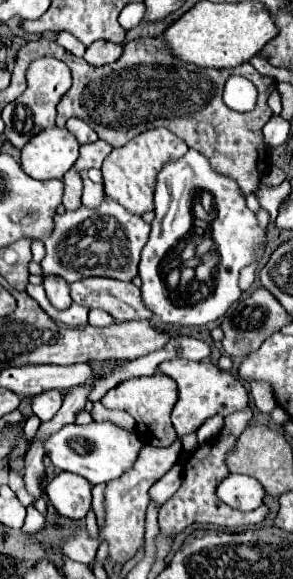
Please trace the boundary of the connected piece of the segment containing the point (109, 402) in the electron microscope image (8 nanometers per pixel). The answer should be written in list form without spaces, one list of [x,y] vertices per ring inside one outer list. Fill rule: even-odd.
[[[161,373],[151,375],[151,377],[127,379],[127,381],[119,383],[117,387],[113,387],[111,391],[107,391],[105,397],[101,399],[101,403],[107,409],[127,411],[137,421],[139,437],[153,447],[167,447],[175,439],[175,429],[173,429],[171,419],[169,419],[175,401],[177,401],[177,385],[173,385],[171,377],[165,377]]]

